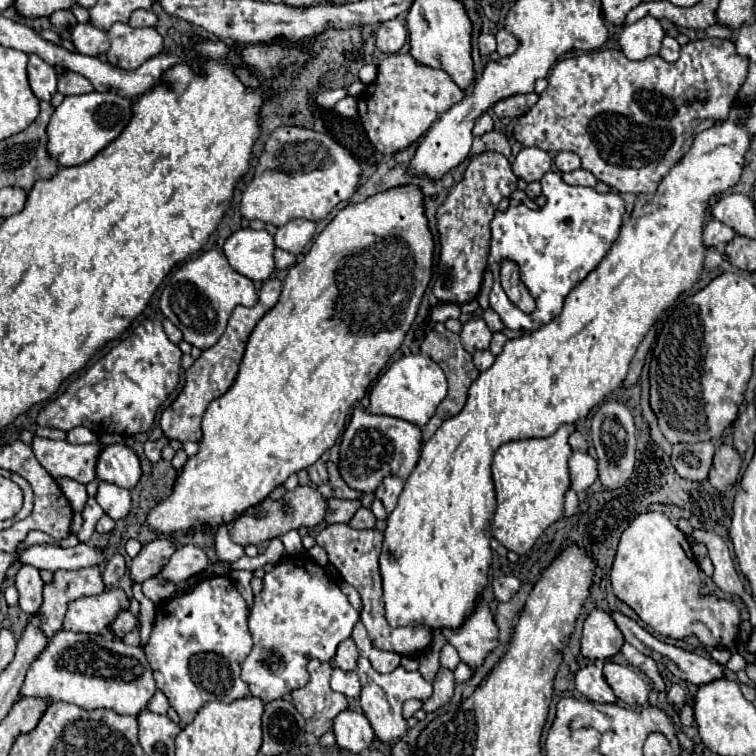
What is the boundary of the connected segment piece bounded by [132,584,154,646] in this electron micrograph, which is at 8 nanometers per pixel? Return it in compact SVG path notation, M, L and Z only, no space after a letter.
M138 584L132 586L132 592L134 592L134 598L140 602L140 622L142 622L140 638L142 638L142 646L144 646L146 640L148 640L148 636L150 636L152 622L154 622L154 604L142 594L142 588Z

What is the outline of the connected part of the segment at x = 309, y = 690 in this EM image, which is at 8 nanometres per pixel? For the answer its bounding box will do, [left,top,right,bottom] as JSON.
[292,660,348,740]

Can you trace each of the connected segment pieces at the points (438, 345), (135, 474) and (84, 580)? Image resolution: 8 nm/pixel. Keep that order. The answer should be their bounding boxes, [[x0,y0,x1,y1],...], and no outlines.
[[422,324,478,442],[96,444,140,490],[42,566,104,638]]

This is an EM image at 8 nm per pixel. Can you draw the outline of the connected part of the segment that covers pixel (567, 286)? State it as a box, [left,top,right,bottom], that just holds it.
[488,172,624,332]

